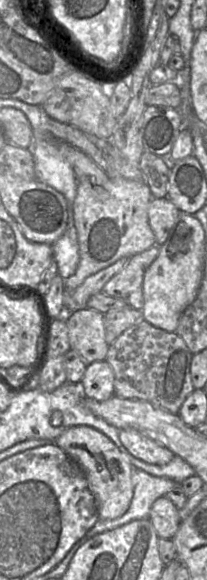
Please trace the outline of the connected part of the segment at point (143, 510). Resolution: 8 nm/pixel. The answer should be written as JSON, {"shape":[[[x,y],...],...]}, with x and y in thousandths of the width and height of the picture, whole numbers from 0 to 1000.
{"shape":[[[671,809],[647,810],[638,831],[643,859],[614,883],[556,895],[478,895],[430,916],[425,928],[546,914],[643,897],[715,895],[749,862],[797,855],[826,843],[870,834],[831,826],[754,822]]]}

